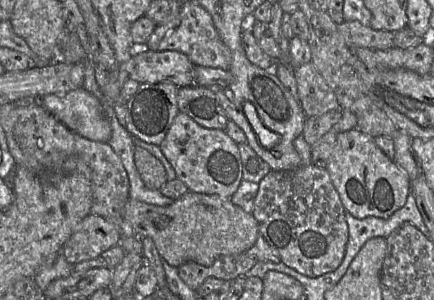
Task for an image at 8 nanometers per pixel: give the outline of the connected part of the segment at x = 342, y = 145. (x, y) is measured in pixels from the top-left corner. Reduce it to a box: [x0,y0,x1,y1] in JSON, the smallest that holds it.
[326,129,411,219]

